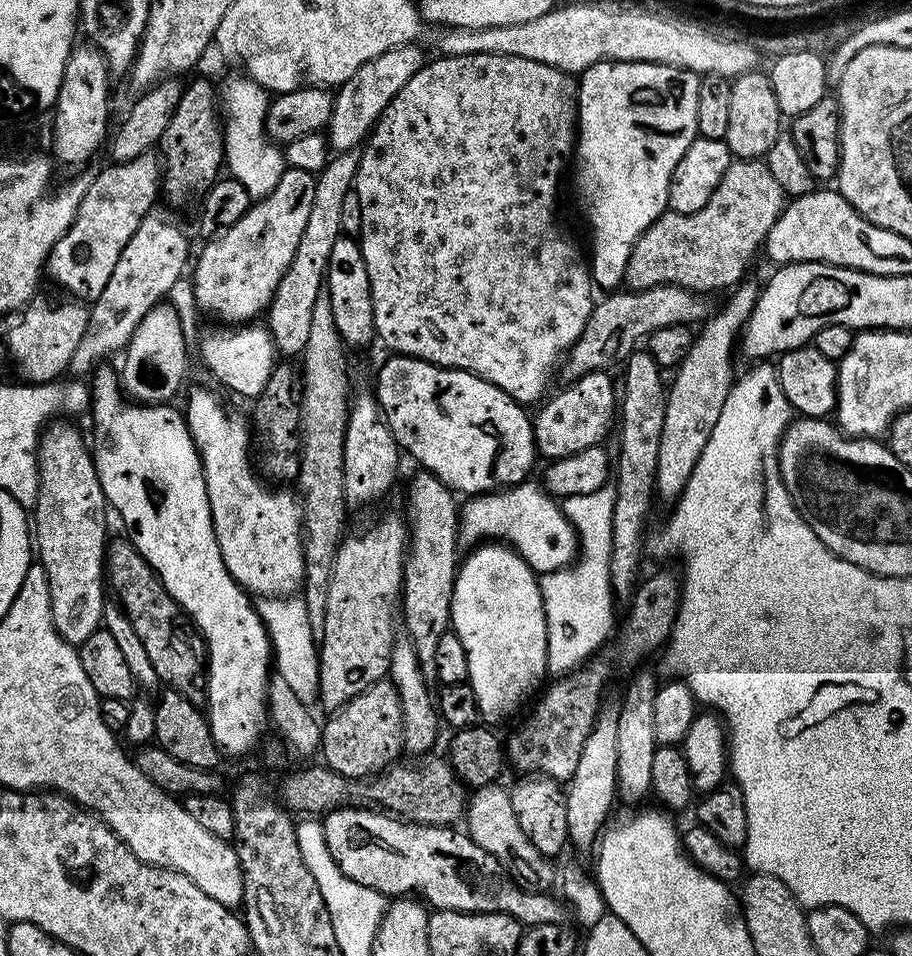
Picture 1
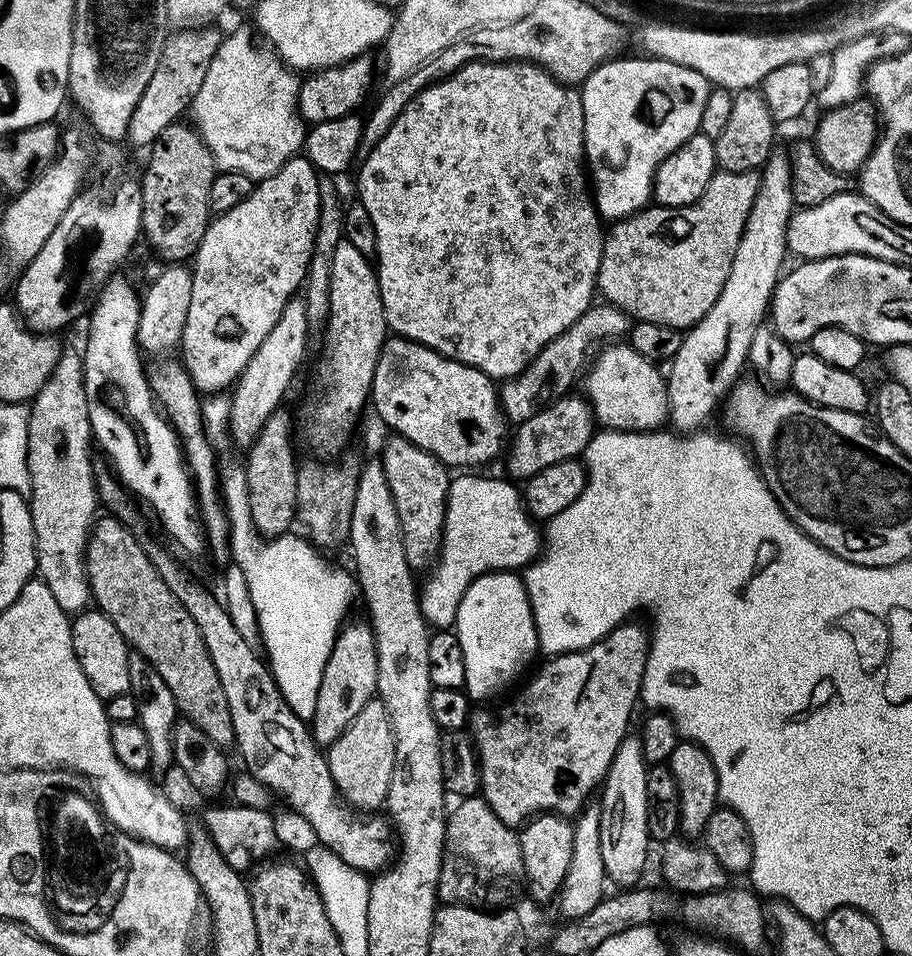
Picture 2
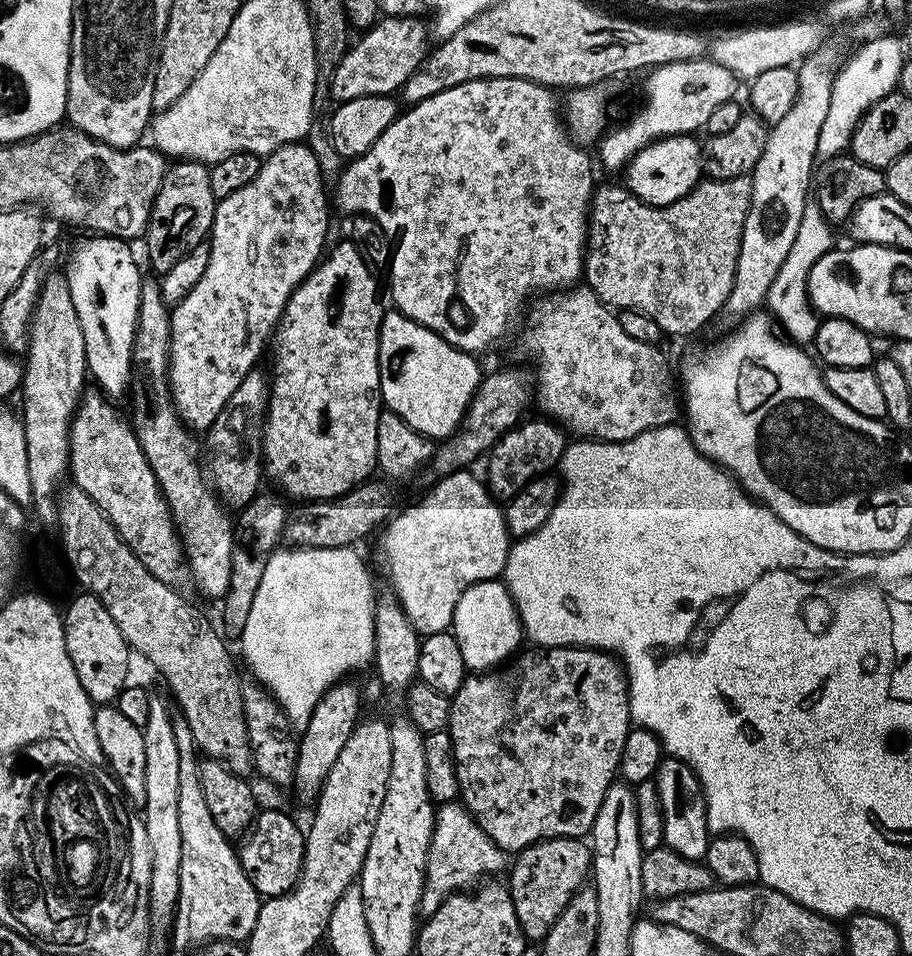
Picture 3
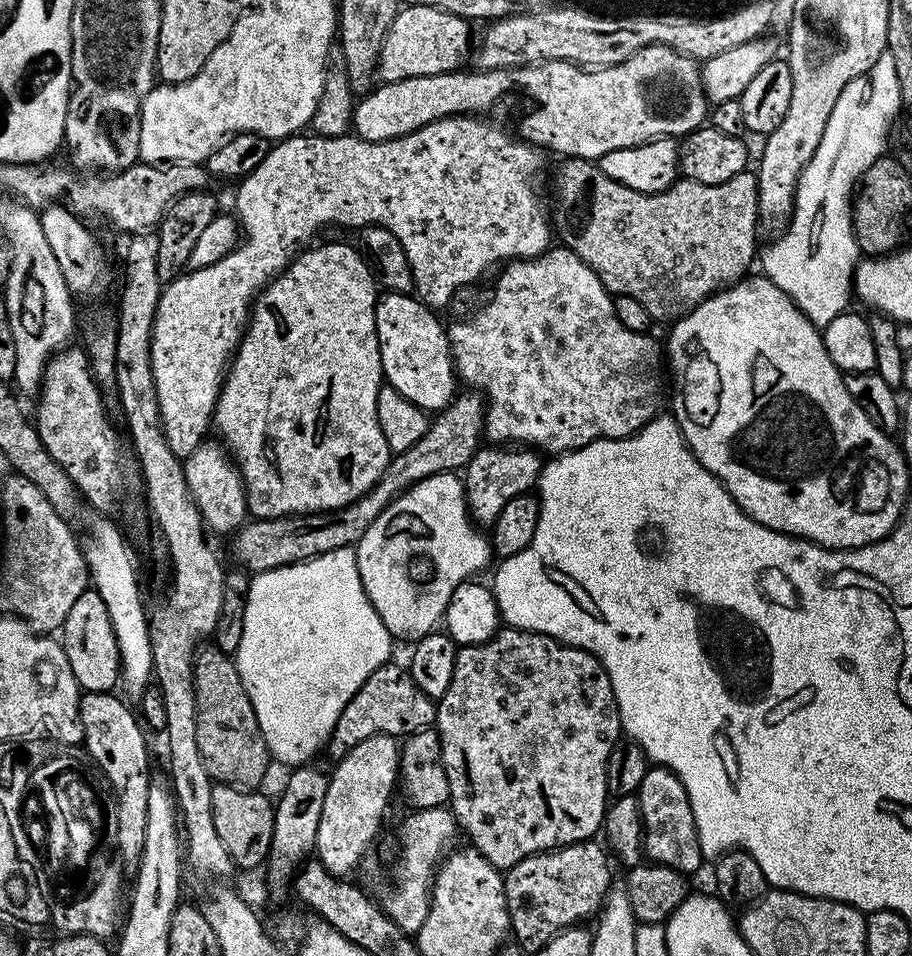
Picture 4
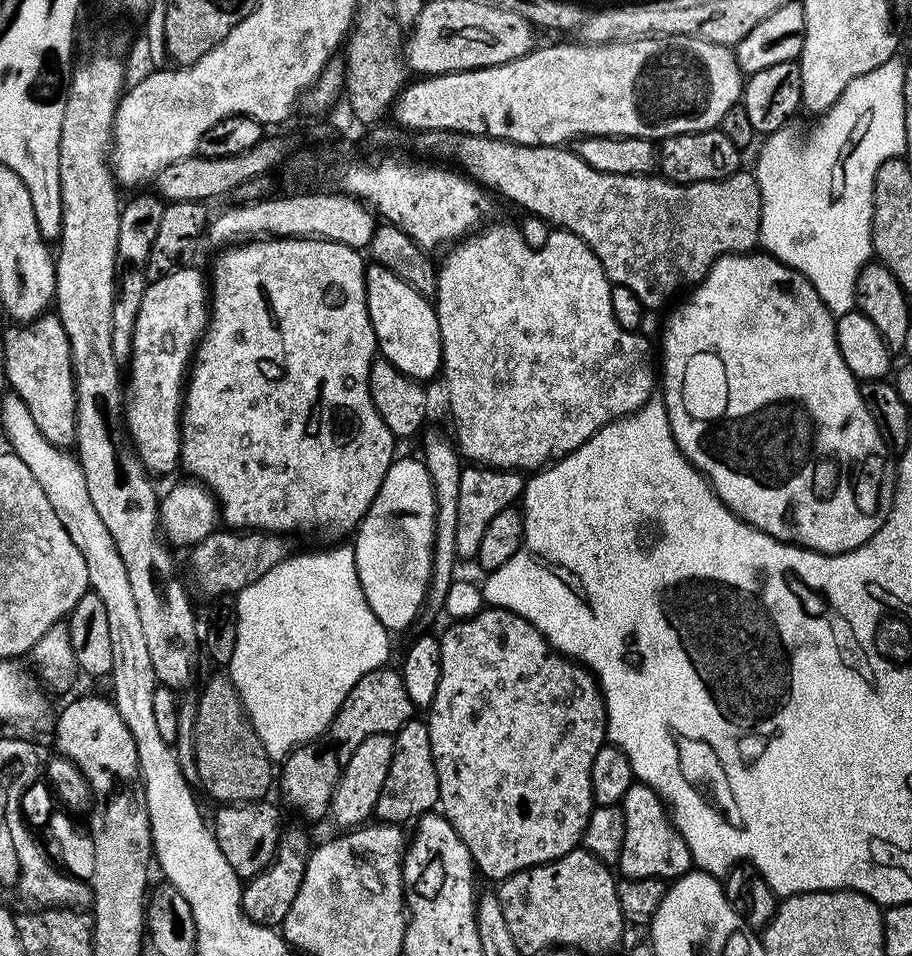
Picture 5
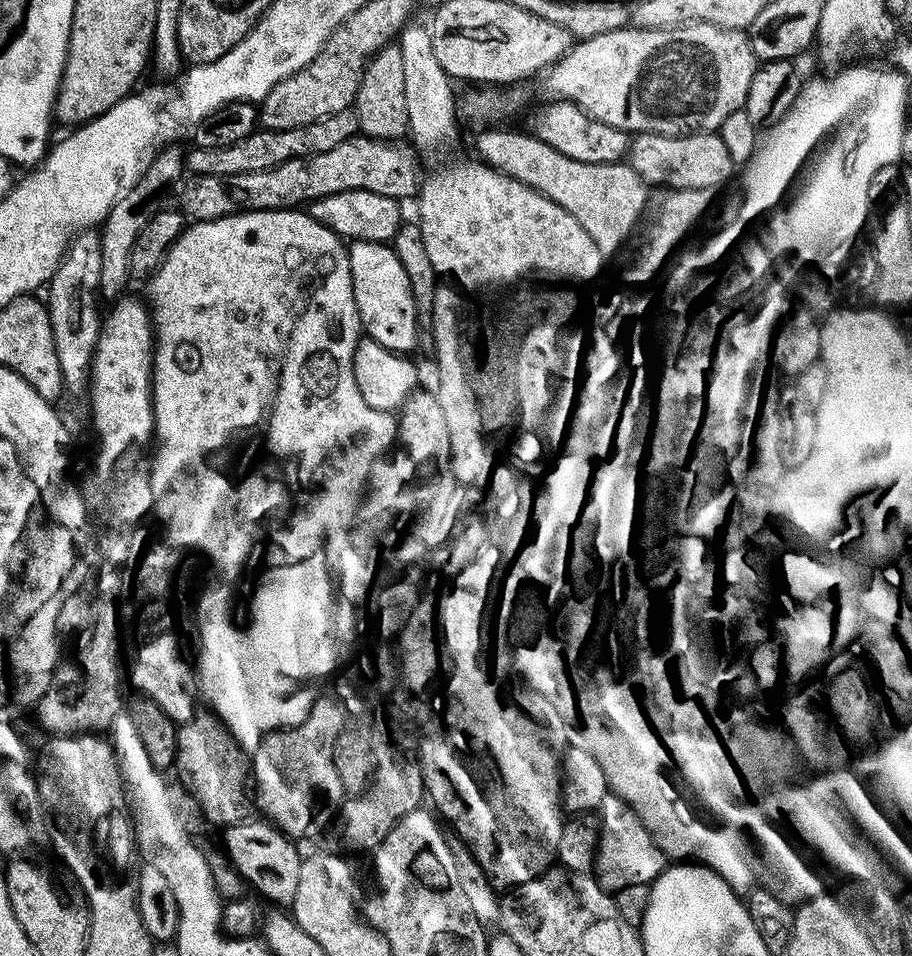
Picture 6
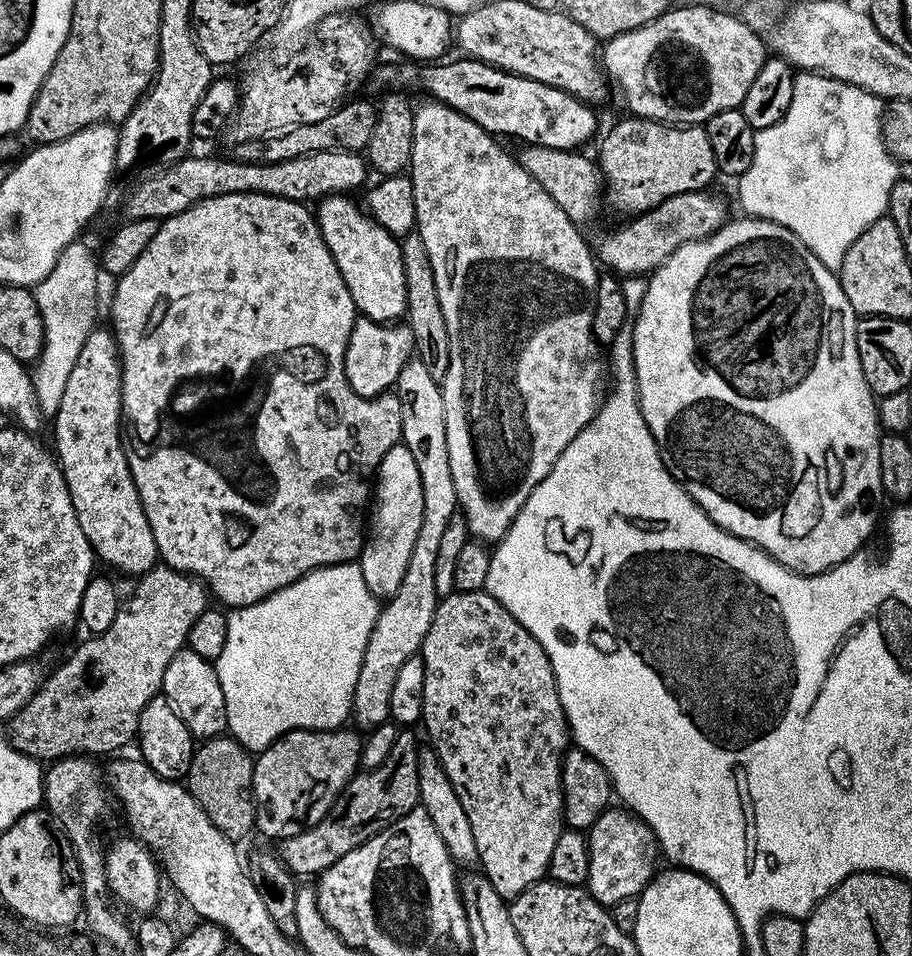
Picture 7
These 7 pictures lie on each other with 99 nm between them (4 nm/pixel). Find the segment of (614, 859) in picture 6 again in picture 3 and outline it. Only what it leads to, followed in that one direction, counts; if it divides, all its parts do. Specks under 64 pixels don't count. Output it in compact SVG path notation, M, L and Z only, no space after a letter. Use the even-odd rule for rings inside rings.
M665 755L658 766L654 779L658 798L662 802L663 847L682 854L682 858L703 861L708 849L710 833L708 831L708 819L706 818L704 788L700 785L700 779L696 777L696 771L686 762Z

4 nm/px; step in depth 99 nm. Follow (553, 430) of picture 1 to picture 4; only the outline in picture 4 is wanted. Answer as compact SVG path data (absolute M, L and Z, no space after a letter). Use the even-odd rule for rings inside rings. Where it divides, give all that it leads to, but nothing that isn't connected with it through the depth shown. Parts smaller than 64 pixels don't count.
M481 446L462 469L464 497L468 514L473 524L490 526L502 514L506 502L523 492L532 492L537 487L540 471L545 461L539 451L527 446Z

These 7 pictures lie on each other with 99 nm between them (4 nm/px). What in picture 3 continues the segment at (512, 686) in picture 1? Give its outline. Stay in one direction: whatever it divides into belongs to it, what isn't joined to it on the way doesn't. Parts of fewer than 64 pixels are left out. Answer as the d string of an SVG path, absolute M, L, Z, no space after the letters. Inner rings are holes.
M495 579L469 586L458 598L450 631L462 650L466 666L473 673L487 672L503 665L521 647L522 641L520 615L516 612L512 595L508 593L507 584Z

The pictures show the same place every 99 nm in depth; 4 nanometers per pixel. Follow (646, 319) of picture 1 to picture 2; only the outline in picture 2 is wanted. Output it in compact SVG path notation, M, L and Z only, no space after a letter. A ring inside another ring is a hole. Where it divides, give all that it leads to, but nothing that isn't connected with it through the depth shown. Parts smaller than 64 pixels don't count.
M607 302L593 303L591 308L587 308L557 340L552 340L547 346L536 355L525 372L519 376L514 376L510 380L505 380L499 385L498 395L500 398L500 411L504 413L505 421L513 425L521 424L526 418L538 414L546 406L550 406L561 396L569 395L573 391L572 383L581 379L586 365L590 360L590 353L595 346L603 345L605 342L616 342L627 337L630 327L630 318L621 308Z

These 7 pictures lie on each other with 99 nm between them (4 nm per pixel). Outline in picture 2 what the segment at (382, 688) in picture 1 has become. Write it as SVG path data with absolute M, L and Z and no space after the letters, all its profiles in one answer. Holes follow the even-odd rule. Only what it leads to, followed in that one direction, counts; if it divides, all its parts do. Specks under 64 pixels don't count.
M378 698L366 702L354 717L354 722L333 744L327 745L326 755L330 778L334 780L340 799L353 810L372 814L385 807L390 790L390 774L394 770L394 734L386 706Z

